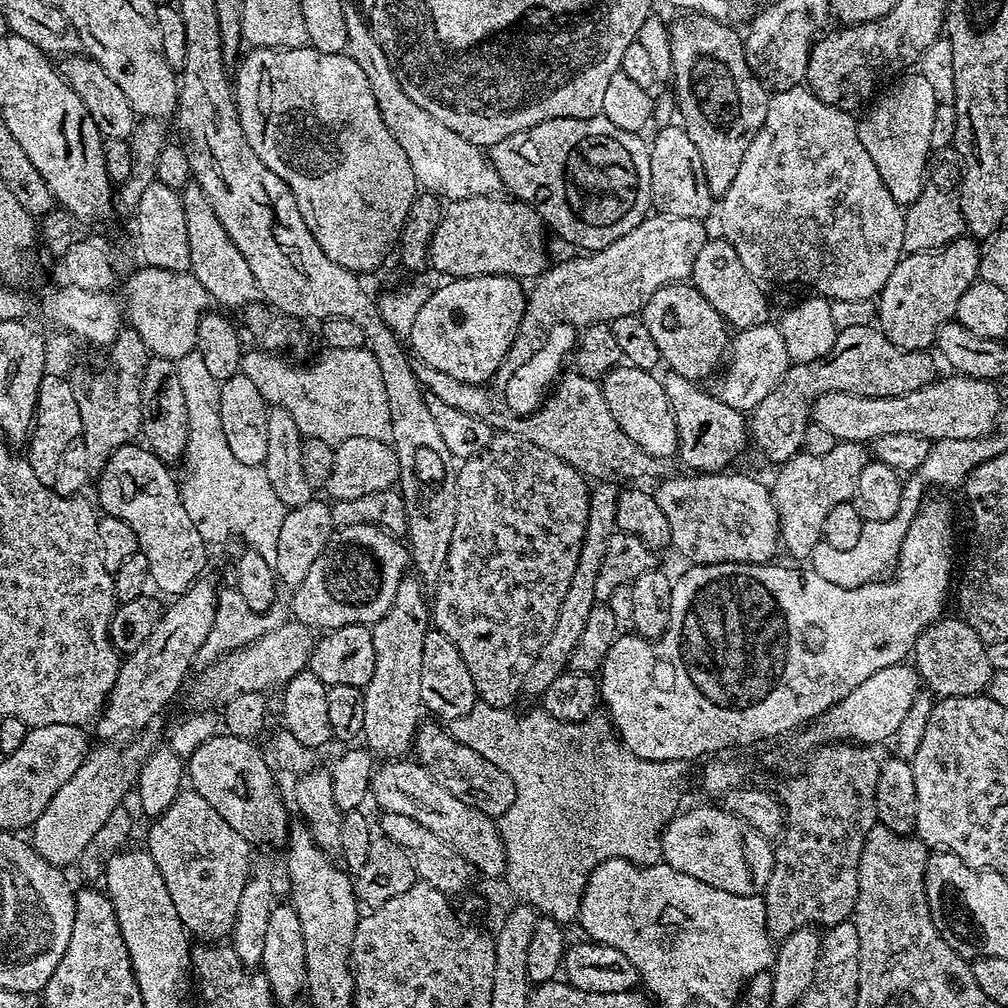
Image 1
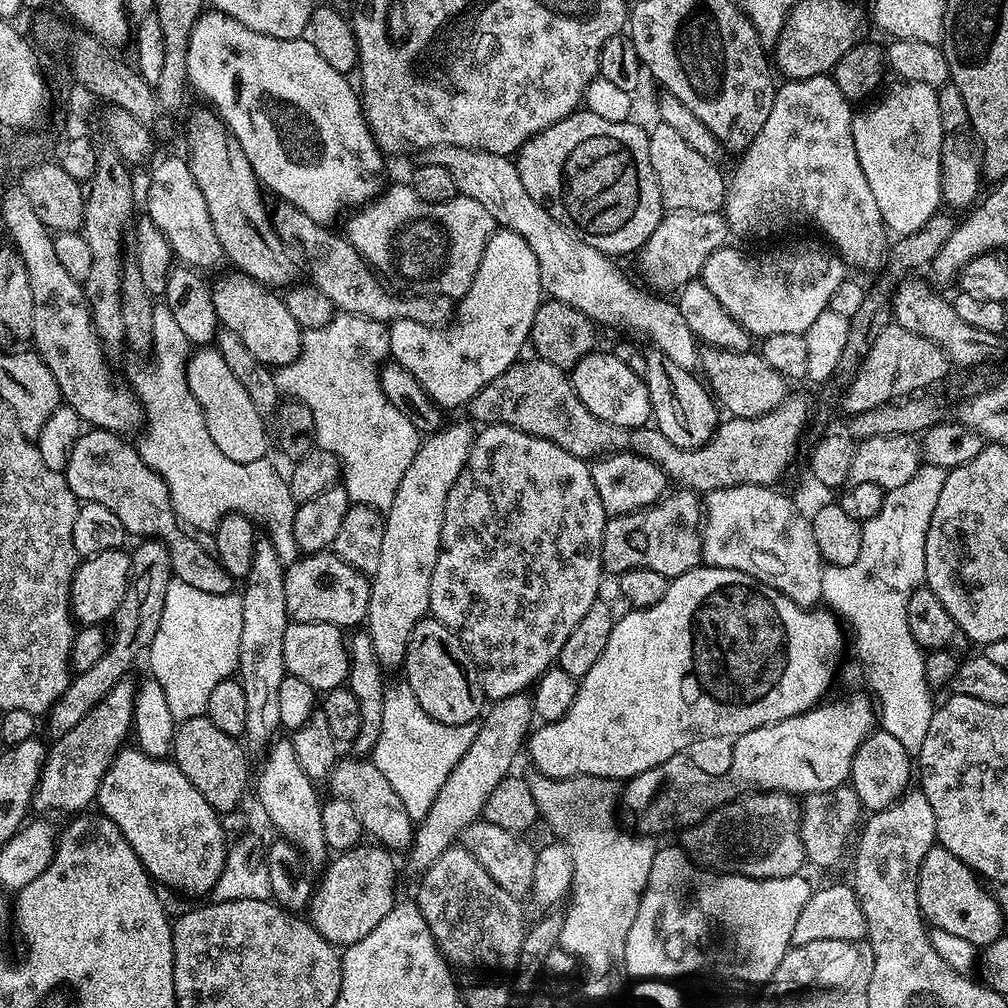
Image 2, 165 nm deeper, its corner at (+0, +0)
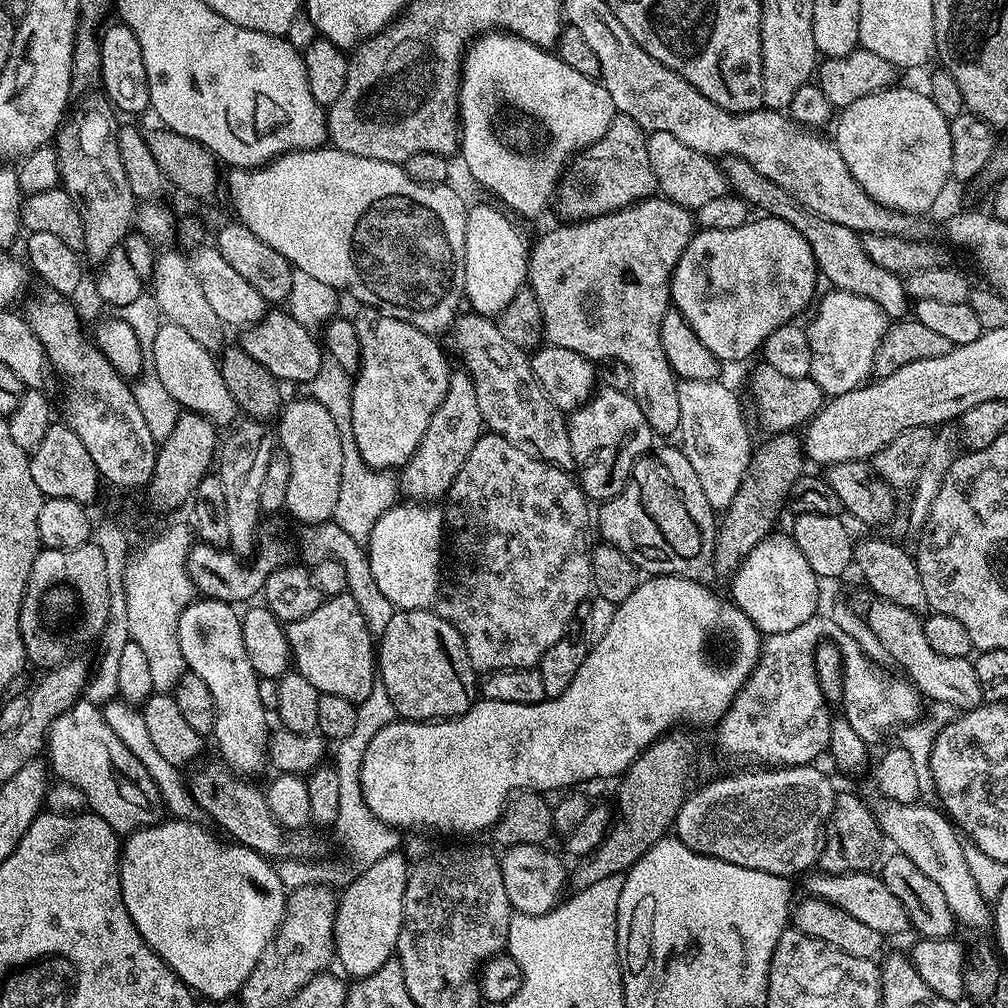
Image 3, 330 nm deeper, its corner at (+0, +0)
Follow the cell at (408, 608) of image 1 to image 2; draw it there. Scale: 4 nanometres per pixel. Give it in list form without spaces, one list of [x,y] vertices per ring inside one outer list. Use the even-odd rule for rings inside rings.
[[[466,422],[447,423],[425,437],[411,460],[410,469],[403,475],[394,501],[386,510],[381,557],[378,569],[370,578],[366,621],[366,631],[381,667],[399,667],[403,663],[414,626],[429,613],[430,578],[440,552],[446,498],[464,469],[475,440],[475,429]]]

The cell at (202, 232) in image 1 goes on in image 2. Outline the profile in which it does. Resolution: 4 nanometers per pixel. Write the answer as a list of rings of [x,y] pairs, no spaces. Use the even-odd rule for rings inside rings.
[[[229,271],[229,276],[221,278],[212,288],[212,301],[216,316],[227,331],[238,334],[242,343],[258,362],[269,366],[279,366],[294,362],[300,353],[300,333],[294,314],[286,310],[283,299],[275,291],[269,290],[257,280],[252,280],[242,272]]]

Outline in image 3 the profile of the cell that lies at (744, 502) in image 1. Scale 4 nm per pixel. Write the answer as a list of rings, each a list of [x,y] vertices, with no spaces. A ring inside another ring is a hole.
[[[791,535],[765,537],[743,564],[740,580],[732,586],[736,591],[734,603],[762,632],[775,634],[794,630],[818,616],[816,607],[820,604],[822,580]]]

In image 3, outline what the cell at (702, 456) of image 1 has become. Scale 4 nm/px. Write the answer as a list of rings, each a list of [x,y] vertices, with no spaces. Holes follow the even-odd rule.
[[[645,198],[639,202],[629,203],[627,206],[621,207],[619,210],[609,211],[606,216],[597,216],[579,222],[564,222],[561,228],[552,228],[545,234],[544,238],[537,242],[530,252],[530,284],[536,287],[538,295],[544,299],[548,308],[546,308],[546,322],[548,332],[552,334],[551,343],[558,348],[566,350],[574,350],[578,354],[582,354],[586,359],[593,362],[613,362],[621,360],[629,364],[636,375],[639,391],[644,391],[642,395],[643,403],[646,405],[648,420],[651,422],[653,429],[657,433],[660,432],[676,432],[680,428],[680,423],[686,420],[686,405],[682,399],[682,384],[678,379],[676,371],[672,369],[672,363],[668,361],[666,345],[666,321],[668,316],[668,304],[674,300],[674,277],[676,269],[680,267],[680,260],[684,257],[684,251],[688,249],[688,243],[692,240],[694,233],[698,228],[698,220],[689,209],[683,205],[667,198]]]

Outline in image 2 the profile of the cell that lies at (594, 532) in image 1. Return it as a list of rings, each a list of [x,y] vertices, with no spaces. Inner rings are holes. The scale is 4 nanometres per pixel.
[[[524,692],[497,700],[485,711],[474,742],[450,772],[427,816],[417,823],[413,831],[412,847],[409,848],[408,855],[411,866],[418,870],[417,872],[427,871],[427,868],[457,841],[466,825],[481,817],[486,798],[511,773],[510,766],[519,748],[521,751],[534,719],[532,699]]]

